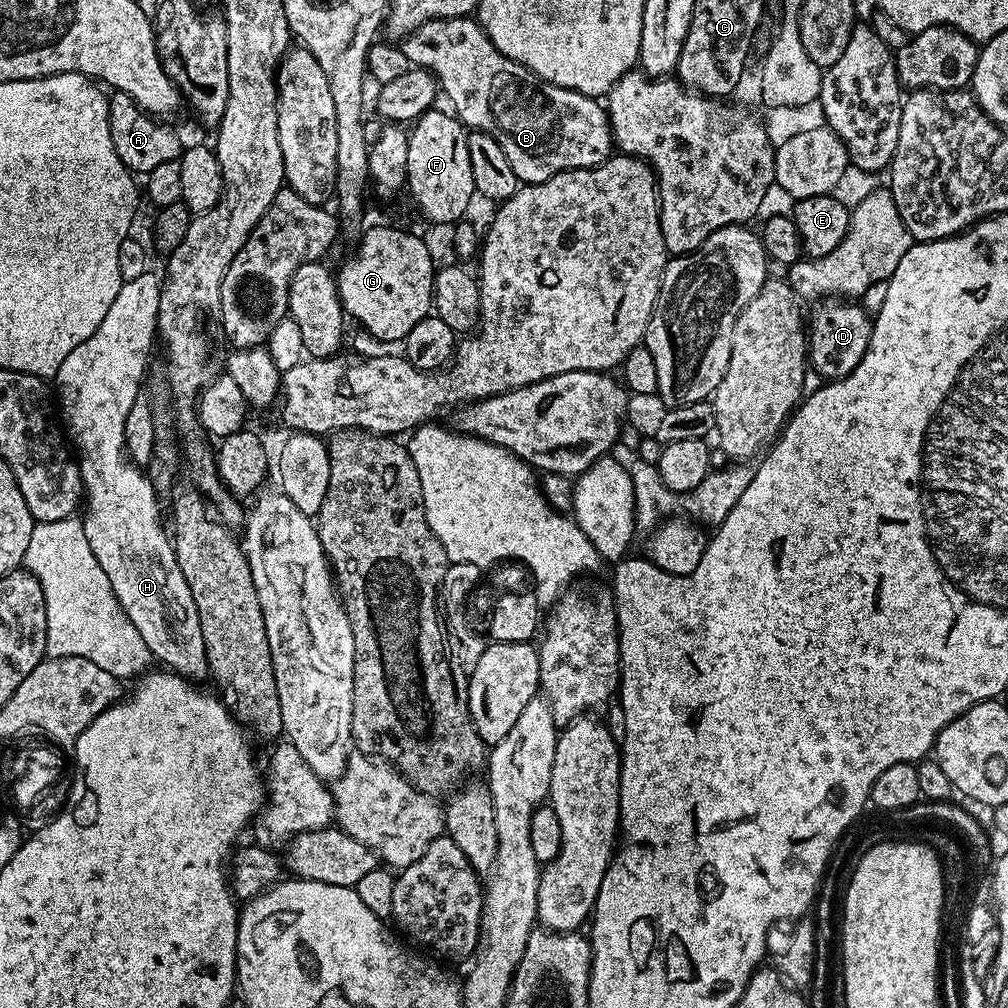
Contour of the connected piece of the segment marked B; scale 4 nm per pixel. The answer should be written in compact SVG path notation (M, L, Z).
M455 16L449 20L426 22L403 37L402 49L409 65L426 68L436 77L439 91L448 95L451 111L465 128L490 134L494 142L502 146L517 181L541 184L554 174L575 168L592 168L613 155L608 109L599 99L546 82L526 66L506 58L506 54L499 52L494 42L490 42L484 27L475 19Z

